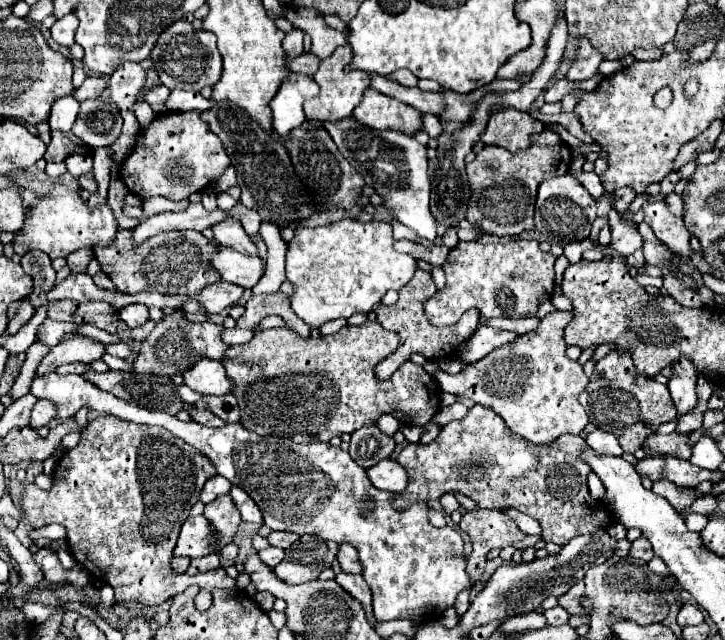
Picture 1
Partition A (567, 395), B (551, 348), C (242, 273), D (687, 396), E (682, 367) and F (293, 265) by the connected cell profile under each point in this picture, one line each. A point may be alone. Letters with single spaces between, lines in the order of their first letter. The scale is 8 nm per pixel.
A B
C
D E
F

